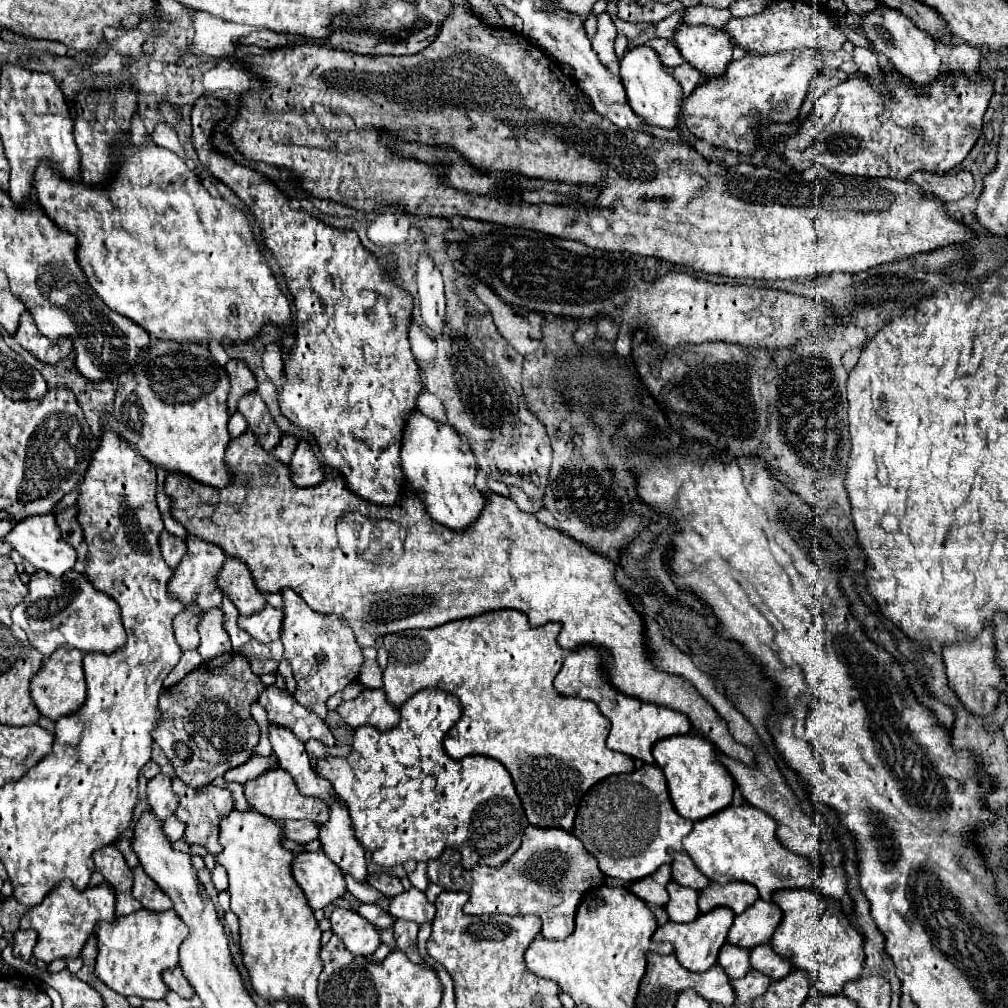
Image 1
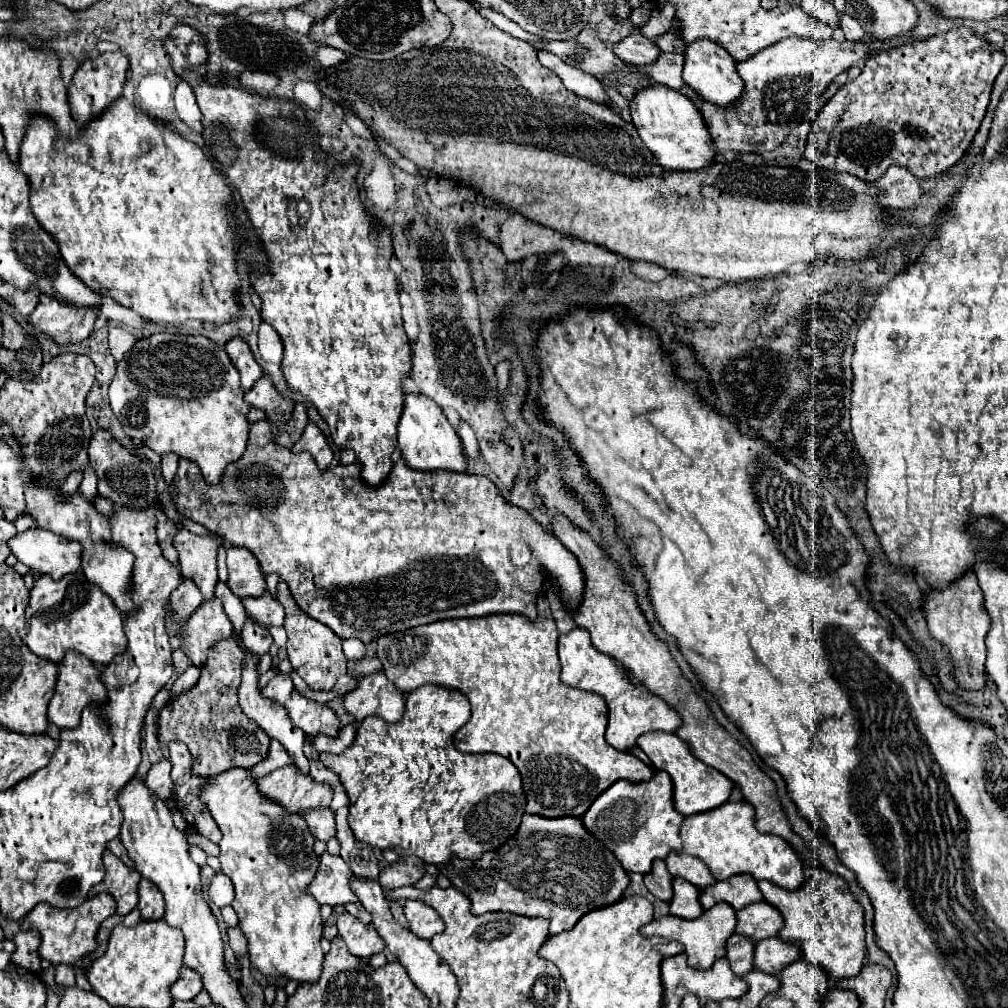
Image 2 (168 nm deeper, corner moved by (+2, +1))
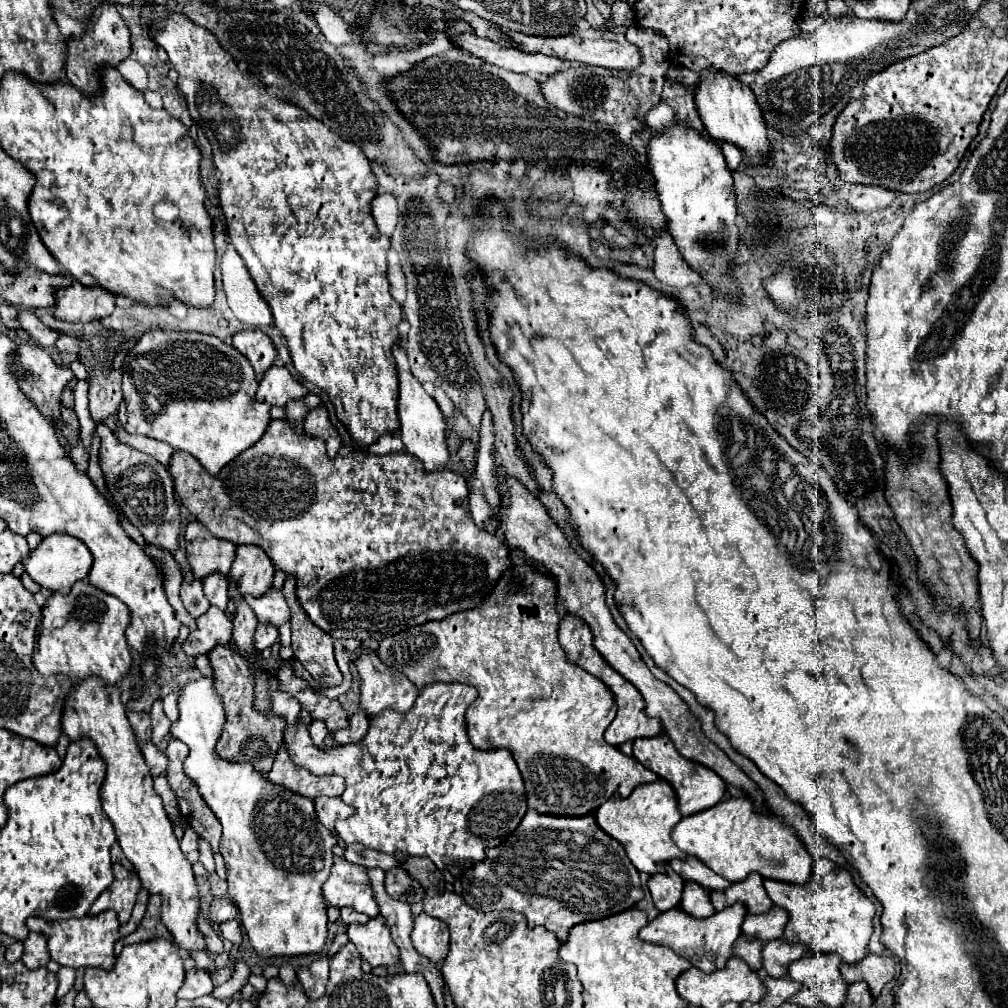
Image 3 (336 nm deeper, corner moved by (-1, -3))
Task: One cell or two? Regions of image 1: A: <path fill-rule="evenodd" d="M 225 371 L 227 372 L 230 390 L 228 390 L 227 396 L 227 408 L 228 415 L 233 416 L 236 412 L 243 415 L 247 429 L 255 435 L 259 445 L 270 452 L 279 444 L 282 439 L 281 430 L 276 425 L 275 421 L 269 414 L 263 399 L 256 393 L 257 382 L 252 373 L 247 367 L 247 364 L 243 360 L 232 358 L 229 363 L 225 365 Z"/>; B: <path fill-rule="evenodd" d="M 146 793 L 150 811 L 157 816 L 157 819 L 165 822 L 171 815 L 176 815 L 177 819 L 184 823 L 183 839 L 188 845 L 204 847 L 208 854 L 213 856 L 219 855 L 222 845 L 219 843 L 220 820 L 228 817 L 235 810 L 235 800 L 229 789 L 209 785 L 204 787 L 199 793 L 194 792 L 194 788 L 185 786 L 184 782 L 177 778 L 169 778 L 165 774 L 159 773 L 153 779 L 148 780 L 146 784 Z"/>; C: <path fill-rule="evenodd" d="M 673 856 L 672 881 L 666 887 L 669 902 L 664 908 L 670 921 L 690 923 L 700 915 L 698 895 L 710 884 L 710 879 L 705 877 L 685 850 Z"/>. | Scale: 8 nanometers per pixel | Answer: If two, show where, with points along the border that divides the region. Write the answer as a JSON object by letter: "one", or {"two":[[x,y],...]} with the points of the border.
{"A":{"two":[[255,392],[248,392],[237,402],[238,411]]},"B":{"two":[[172,778],[171,787],[178,797],[178,804],[174,814]]},"C":{"two":[[672,880],[685,886],[698,892]]}}

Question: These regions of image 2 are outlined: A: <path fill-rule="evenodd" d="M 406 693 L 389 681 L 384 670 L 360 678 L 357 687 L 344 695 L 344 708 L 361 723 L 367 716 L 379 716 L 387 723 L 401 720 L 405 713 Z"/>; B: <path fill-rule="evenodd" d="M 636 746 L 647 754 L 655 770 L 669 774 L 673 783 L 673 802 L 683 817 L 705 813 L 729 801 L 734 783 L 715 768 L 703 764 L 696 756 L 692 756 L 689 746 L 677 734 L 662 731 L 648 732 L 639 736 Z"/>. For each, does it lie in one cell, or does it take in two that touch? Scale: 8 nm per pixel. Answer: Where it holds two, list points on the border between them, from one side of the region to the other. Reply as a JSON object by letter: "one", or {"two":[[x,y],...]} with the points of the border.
{"A":"one","B":"one"}

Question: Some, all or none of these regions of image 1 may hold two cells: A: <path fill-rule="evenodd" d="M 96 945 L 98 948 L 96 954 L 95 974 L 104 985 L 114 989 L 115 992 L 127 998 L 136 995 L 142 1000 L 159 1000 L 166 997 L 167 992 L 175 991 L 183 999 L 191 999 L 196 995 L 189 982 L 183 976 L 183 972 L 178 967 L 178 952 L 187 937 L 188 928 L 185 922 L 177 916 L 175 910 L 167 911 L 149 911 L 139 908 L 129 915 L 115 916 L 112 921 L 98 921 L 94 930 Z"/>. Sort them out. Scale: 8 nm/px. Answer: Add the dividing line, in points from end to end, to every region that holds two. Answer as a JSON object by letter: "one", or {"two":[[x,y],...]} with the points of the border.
{"A":{"two":[[177,966],[167,968],[161,974],[164,984],[169,989]]}}

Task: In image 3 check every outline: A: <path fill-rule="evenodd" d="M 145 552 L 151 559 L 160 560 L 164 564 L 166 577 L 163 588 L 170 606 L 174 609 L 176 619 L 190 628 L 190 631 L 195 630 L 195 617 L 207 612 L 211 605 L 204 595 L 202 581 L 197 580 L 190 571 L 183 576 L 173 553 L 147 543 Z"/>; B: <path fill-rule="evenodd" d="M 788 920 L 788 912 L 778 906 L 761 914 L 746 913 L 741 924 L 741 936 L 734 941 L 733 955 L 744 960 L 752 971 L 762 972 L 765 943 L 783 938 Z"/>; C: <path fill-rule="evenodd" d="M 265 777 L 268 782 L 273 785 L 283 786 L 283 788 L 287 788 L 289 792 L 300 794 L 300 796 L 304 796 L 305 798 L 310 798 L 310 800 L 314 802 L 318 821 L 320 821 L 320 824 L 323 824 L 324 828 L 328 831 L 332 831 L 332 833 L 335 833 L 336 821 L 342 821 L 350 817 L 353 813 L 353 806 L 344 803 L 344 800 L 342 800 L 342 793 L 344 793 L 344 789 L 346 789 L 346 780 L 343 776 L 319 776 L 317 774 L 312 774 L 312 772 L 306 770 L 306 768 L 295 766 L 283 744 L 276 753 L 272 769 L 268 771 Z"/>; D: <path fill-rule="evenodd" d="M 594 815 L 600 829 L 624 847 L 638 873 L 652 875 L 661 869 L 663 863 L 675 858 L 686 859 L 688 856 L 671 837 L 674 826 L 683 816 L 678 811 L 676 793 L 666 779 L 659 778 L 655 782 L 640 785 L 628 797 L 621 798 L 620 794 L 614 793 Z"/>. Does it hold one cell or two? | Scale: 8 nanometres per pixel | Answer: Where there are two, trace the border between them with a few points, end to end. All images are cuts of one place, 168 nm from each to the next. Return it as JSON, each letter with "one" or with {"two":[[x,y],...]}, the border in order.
{"A":{"two":[[183,576],[178,592],[179,597],[185,609],[194,617]]},"B":{"two":[[742,933],[755,937],[764,943]]},"C":{"two":[[341,797],[320,796],[313,801]]},"D":"one"}

